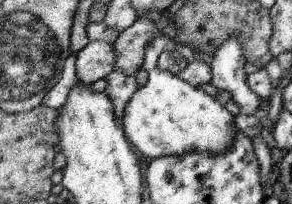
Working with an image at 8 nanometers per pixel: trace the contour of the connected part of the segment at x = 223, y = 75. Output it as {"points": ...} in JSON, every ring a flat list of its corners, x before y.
{"points":[[237,37,225,39,217,52,211,55,212,81,210,82,222,94,229,93,231,98,239,105,240,113,255,115,259,109,259,97,247,87,245,83,245,53,243,43]]}

